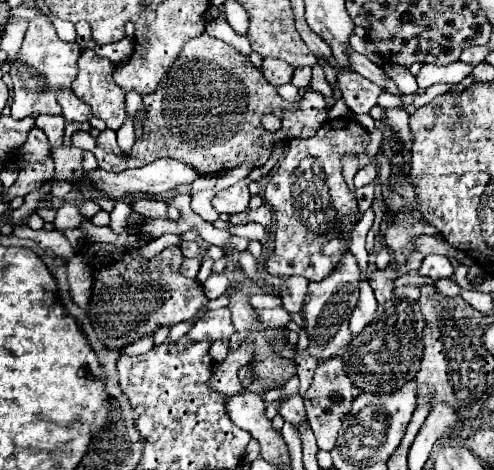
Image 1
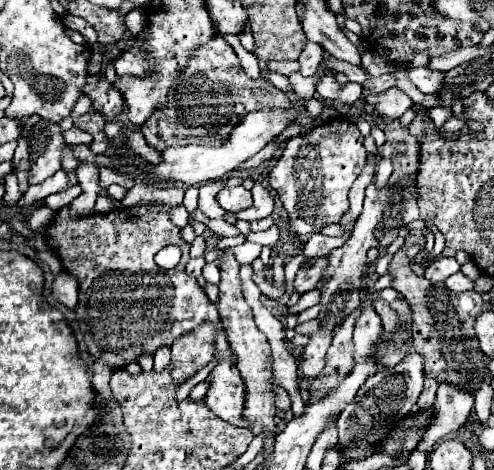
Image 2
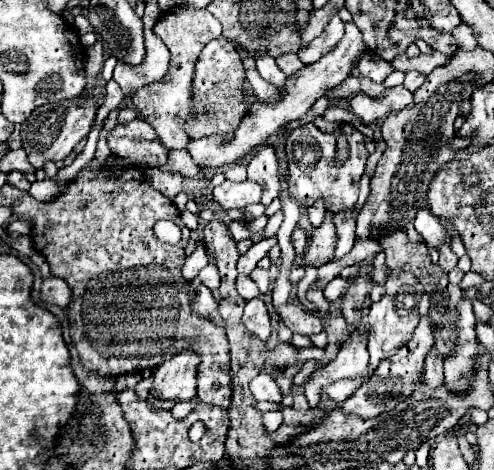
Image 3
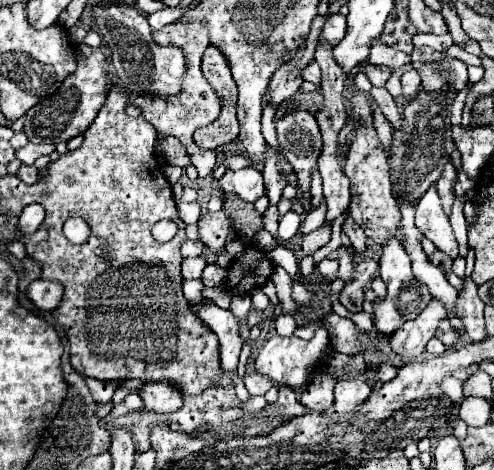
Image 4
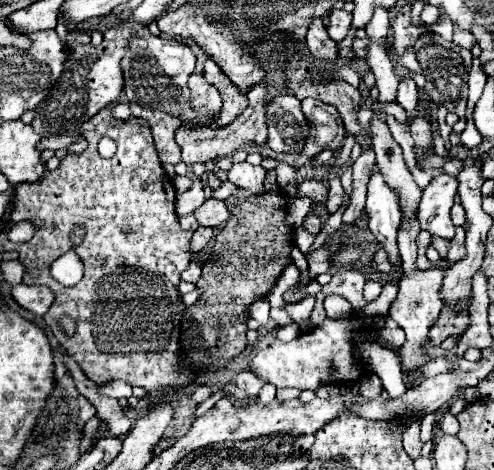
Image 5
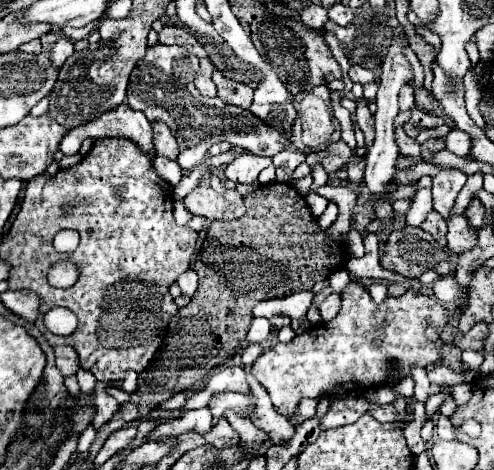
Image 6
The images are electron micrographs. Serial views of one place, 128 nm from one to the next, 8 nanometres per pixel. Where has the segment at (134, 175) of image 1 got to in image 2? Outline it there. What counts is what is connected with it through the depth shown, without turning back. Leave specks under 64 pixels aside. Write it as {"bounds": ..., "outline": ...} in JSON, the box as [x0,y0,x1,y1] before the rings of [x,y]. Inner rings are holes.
{"bounds":[150,62,334,186],"outline":[[[326,62],[320,64],[320,68],[316,70],[316,74],[312,76],[302,76],[300,72],[294,72],[292,76],[288,76],[288,82],[292,86],[292,92],[296,96],[296,100],[290,102],[290,108],[266,108],[266,110],[254,110],[248,116],[244,116],[244,120],[240,124],[236,124],[236,128],[232,130],[232,134],[218,146],[178,146],[178,148],[168,148],[162,152],[162,162],[158,166],[154,166],[150,170],[150,176],[154,180],[182,180],[186,186],[196,186],[196,184],[204,184],[210,180],[220,180],[226,174],[234,172],[240,164],[244,164],[250,156],[258,154],[266,144],[270,144],[284,128],[288,128],[304,110],[302,100],[310,100],[316,96],[316,84],[320,82],[320,78],[324,74],[334,74],[332,68],[328,68]]]}

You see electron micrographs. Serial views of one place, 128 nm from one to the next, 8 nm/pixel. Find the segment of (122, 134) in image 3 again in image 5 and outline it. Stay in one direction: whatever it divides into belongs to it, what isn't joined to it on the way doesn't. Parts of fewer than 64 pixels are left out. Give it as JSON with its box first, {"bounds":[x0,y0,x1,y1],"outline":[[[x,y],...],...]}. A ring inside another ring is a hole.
{"bounds":[175,82,268,164],"outline":[[[266,82],[256,84],[250,92],[248,92],[248,108],[244,114],[240,114],[232,124],[226,124],[224,128],[212,129],[209,126],[202,128],[186,128],[180,127],[175,134],[177,144],[182,148],[182,162],[186,164],[194,164],[194,162],[206,162],[206,160],[218,160],[222,156],[230,156],[232,152],[236,152],[242,144],[246,142],[256,142],[256,144],[266,144],[268,132],[266,132],[266,122],[264,122],[264,106],[262,102],[266,100]]]}

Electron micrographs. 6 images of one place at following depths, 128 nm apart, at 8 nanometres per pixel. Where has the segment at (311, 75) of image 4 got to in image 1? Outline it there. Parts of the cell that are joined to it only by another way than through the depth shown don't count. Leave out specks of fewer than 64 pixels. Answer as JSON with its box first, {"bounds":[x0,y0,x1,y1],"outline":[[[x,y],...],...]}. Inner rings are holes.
{"bounds":[262,58,294,86],"outline":[[[266,58],[262,62],[262,74],[272,86],[280,86],[280,84],[290,82],[292,80],[292,72],[294,72],[294,68],[290,64],[286,64],[284,60]]]}

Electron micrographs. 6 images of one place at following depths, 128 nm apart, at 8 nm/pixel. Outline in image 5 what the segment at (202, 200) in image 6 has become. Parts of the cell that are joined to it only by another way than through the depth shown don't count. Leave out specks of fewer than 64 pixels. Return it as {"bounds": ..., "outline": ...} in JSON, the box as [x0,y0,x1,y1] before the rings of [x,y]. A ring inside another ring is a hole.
{"bounds":[194,198,232,228],"outline":[[[206,198],[204,204],[194,210],[194,216],[200,222],[200,226],[220,228],[220,226],[224,226],[228,222],[228,218],[232,216],[232,210],[228,208],[228,204],[224,200]]]}

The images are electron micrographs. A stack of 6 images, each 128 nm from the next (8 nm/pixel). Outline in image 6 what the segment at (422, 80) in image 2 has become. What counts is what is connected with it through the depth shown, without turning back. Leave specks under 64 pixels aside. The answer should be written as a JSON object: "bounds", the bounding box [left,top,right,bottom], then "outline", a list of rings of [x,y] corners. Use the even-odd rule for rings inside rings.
{"bounds":[400,84,414,112],"outline":[[[406,84],[406,86],[402,86],[402,90],[400,90],[400,110],[404,112],[404,110],[410,110],[412,106],[414,106],[412,86],[410,86],[410,84]]]}

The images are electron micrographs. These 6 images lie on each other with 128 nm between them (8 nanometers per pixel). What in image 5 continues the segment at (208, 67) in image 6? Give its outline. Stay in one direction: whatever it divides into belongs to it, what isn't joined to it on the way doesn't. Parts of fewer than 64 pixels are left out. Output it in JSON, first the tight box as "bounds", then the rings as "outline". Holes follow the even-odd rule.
{"bounds":[184,40,220,118],"outline":[[[184,40],[184,44],[188,44],[192,48],[192,52],[196,54],[198,62],[196,62],[196,70],[192,72],[188,86],[192,92],[192,106],[196,108],[196,112],[202,118],[208,118],[210,114],[220,110],[220,94],[216,92],[216,88],[212,88],[206,80],[204,80],[204,62],[208,60],[208,56],[192,42],[192,40]]]}

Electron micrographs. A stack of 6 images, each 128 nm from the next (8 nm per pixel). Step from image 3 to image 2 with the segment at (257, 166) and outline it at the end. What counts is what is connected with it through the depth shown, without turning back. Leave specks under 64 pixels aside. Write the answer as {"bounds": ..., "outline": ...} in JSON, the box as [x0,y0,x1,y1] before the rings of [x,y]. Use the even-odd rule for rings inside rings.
{"bounds":[236,180,274,220],"outline":[[[258,180],[254,182],[252,196],[254,196],[254,204],[248,210],[242,210],[240,214],[236,214],[238,220],[260,220],[260,218],[266,218],[268,214],[272,214],[272,210],[274,210],[274,196]]]}

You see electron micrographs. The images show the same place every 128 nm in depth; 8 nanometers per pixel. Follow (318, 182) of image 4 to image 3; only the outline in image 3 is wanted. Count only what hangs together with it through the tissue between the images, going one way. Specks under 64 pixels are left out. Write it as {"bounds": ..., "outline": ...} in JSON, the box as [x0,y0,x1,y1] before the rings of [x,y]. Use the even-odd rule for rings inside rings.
{"bounds":[306,198,324,226],"outline":[[[318,198],[314,200],[314,204],[310,204],[306,208],[306,214],[308,214],[308,220],[312,226],[320,226],[322,224],[322,212],[324,212],[324,198]]]}

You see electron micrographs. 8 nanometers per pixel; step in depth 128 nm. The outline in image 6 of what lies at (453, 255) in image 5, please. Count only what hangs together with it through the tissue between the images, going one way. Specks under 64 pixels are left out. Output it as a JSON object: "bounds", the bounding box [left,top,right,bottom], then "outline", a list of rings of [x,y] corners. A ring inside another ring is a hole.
{"bounds":[446,210,478,255],"outline":[[[466,210],[462,214],[450,212],[450,218],[446,220],[447,248],[457,255],[472,250],[478,244],[478,234],[476,230],[468,224]]]}

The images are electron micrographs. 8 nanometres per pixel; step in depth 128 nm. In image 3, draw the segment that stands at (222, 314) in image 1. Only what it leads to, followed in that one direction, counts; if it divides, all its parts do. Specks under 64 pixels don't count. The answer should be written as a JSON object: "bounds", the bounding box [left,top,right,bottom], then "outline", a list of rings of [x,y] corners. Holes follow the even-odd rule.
{"bounds":[150,352,198,402],"outline":[[[182,352],[164,362],[152,374],[150,394],[158,400],[184,402],[196,396],[196,366],[198,356],[194,352]]]}

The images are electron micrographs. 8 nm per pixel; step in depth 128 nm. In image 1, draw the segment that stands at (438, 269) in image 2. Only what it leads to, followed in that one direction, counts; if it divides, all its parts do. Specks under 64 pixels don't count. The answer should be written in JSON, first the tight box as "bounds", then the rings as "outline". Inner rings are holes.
{"bounds":[416,256,454,282],"outline":[[[426,256],[416,274],[428,276],[434,282],[438,282],[442,278],[450,278],[454,274],[454,266],[452,266],[450,258],[446,258],[446,256]]]}

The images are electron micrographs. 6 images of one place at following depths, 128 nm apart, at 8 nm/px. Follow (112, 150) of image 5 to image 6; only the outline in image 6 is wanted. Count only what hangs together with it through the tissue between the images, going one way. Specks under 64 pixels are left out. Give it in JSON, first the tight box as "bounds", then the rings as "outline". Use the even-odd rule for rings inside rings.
{"bounds":[60,104,154,156],"outline":[[[120,104],[118,108],[90,120],[88,124],[72,128],[68,132],[68,136],[62,138],[60,150],[66,156],[74,156],[74,154],[78,154],[84,138],[108,138],[108,136],[128,138],[142,152],[154,150],[152,124],[146,120],[146,116],[142,112],[128,108],[128,104]]]}

